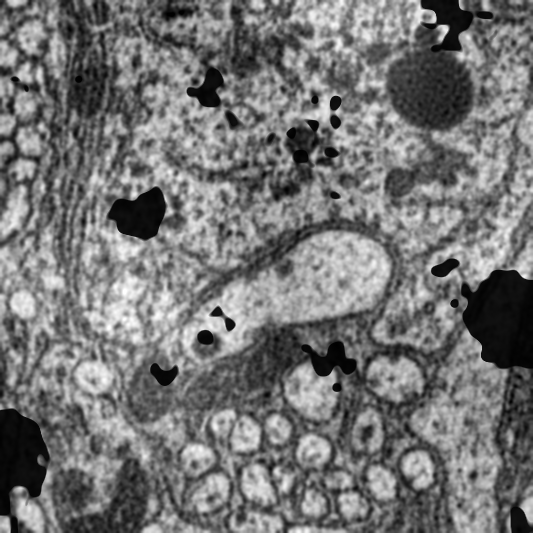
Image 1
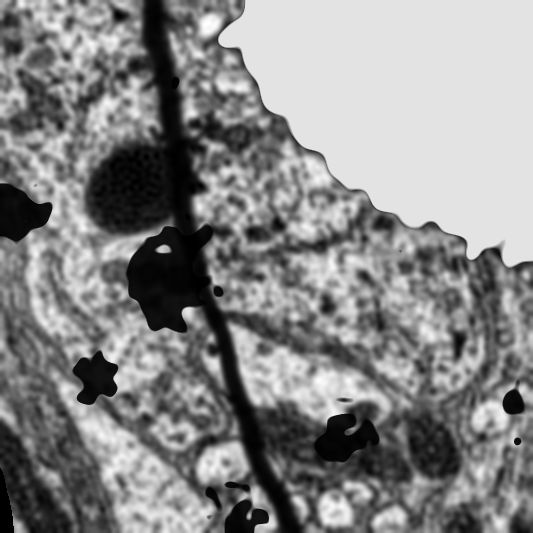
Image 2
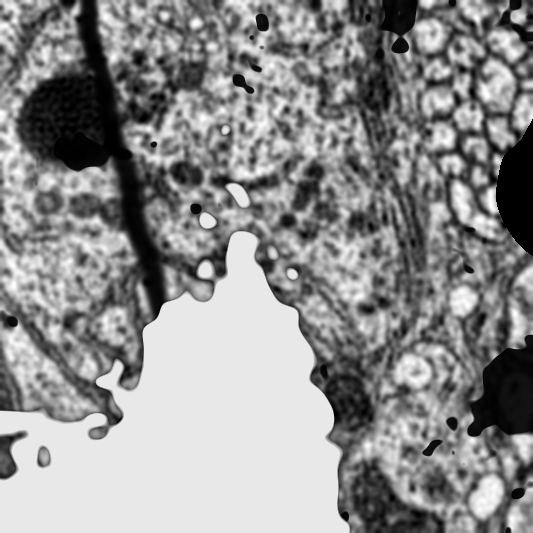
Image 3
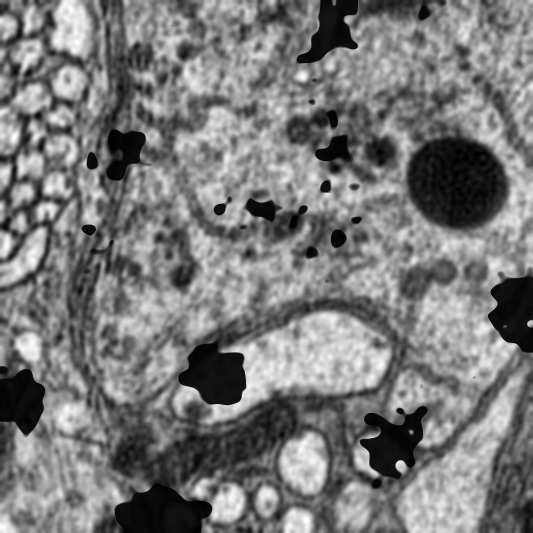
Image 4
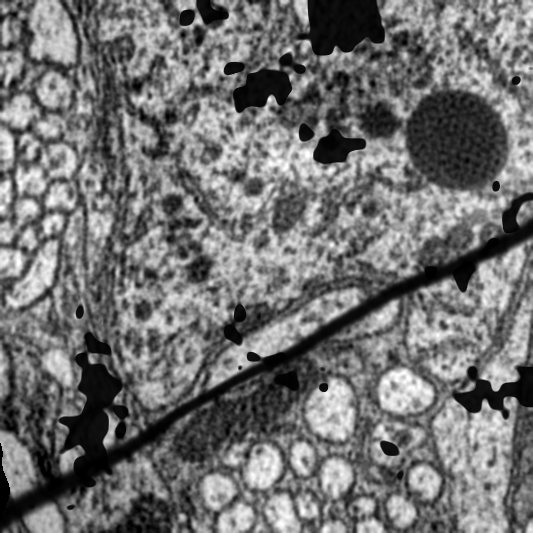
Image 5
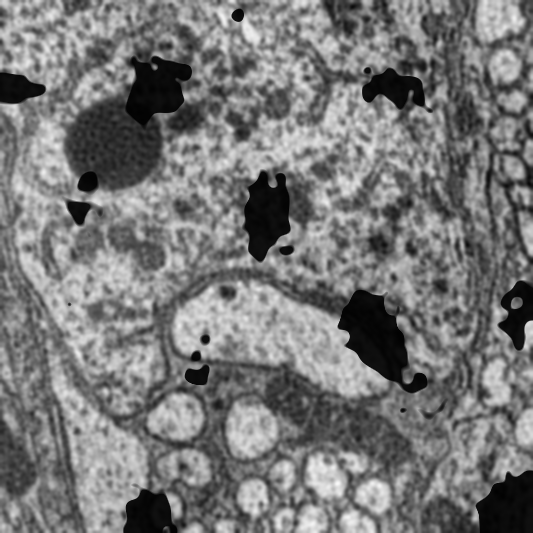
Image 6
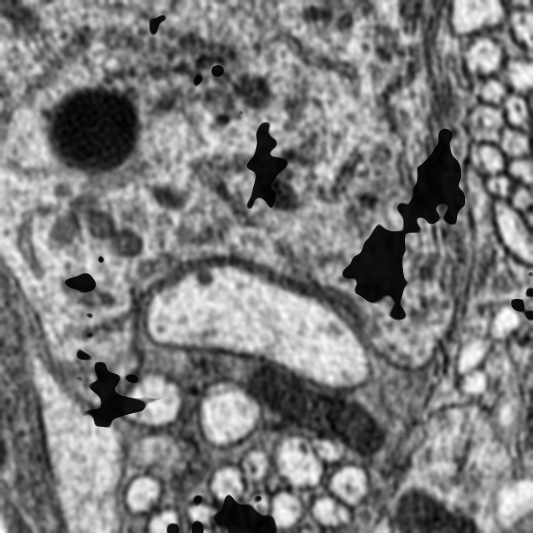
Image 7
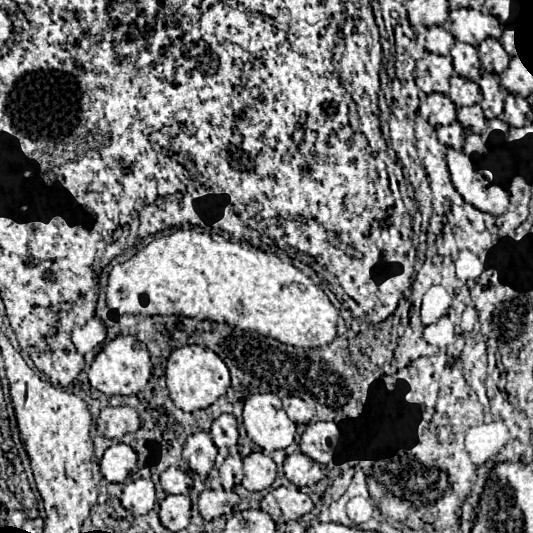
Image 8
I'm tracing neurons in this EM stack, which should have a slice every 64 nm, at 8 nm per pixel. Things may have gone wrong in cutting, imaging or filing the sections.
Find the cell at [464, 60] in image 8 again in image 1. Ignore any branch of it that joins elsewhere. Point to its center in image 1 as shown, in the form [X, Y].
[4, 87]

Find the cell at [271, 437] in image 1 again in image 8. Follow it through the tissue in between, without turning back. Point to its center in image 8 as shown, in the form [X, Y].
[224, 431]

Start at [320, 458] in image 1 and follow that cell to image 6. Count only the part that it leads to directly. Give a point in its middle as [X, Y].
[253, 495]

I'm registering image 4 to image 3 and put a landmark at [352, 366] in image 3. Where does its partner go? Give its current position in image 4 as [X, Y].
[134, 414]

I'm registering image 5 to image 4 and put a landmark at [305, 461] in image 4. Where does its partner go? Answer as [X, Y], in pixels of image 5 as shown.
[332, 410]

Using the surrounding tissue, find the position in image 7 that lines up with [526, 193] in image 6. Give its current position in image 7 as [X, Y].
[503, 182]

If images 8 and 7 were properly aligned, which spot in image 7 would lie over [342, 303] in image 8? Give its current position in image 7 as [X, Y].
[379, 348]

